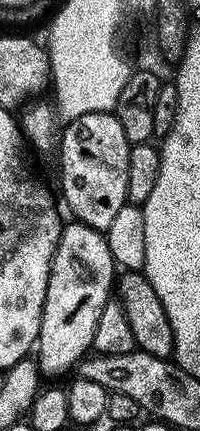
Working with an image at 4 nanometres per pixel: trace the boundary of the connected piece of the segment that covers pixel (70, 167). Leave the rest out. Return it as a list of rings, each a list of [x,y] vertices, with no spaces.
[[[87,110],[79,119],[70,119],[60,135],[60,151],[62,147],[62,195],[66,198],[65,210],[71,211],[77,222],[88,225],[92,229],[105,233],[112,229],[112,221],[120,209],[128,206],[128,161],[131,144],[124,137],[124,125],[120,125],[117,114],[106,111]]]

